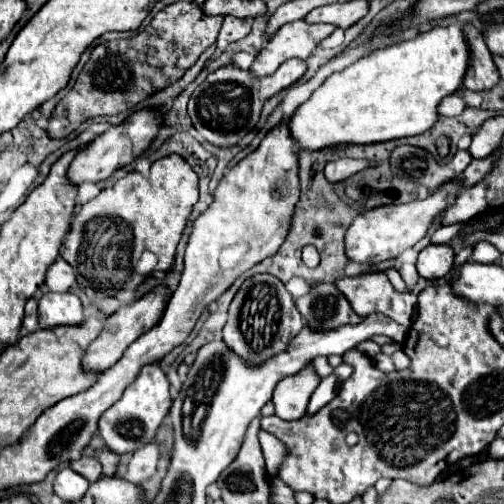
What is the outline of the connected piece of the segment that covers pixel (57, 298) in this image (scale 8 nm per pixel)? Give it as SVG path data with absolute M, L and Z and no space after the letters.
M43 293L39 299L39 327L79 325L83 323L83 307L73 293Z

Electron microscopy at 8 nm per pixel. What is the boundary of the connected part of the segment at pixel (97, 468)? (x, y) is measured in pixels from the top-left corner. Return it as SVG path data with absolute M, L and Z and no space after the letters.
M83 457L83 459L71 461L69 467L75 469L79 475L83 475L89 483L95 483L101 477L101 463L91 459L91 457Z

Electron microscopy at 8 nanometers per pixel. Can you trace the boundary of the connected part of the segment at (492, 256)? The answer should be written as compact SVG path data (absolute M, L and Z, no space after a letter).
M479 241L473 245L473 255L471 255L471 261L477 261L477 263L493 263L501 257L501 253L487 241Z

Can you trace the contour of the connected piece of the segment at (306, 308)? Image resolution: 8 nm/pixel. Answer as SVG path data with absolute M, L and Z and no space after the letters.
M331 283L315 285L305 297L295 299L303 319L317 329L335 329L345 323L359 323L361 317L351 309L343 293Z

